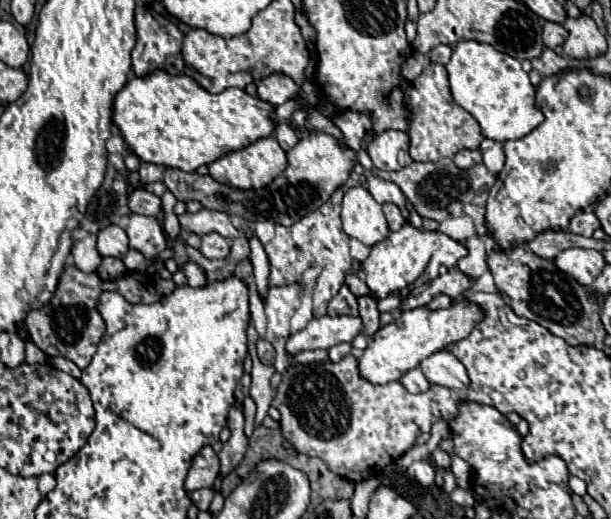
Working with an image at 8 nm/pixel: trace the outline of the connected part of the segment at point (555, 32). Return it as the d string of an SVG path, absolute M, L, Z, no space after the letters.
M547 21L543 25L543 43L549 47L549 49L555 49L557 45L563 45L565 39L567 39L567 29L561 25L561 23L551 23Z

